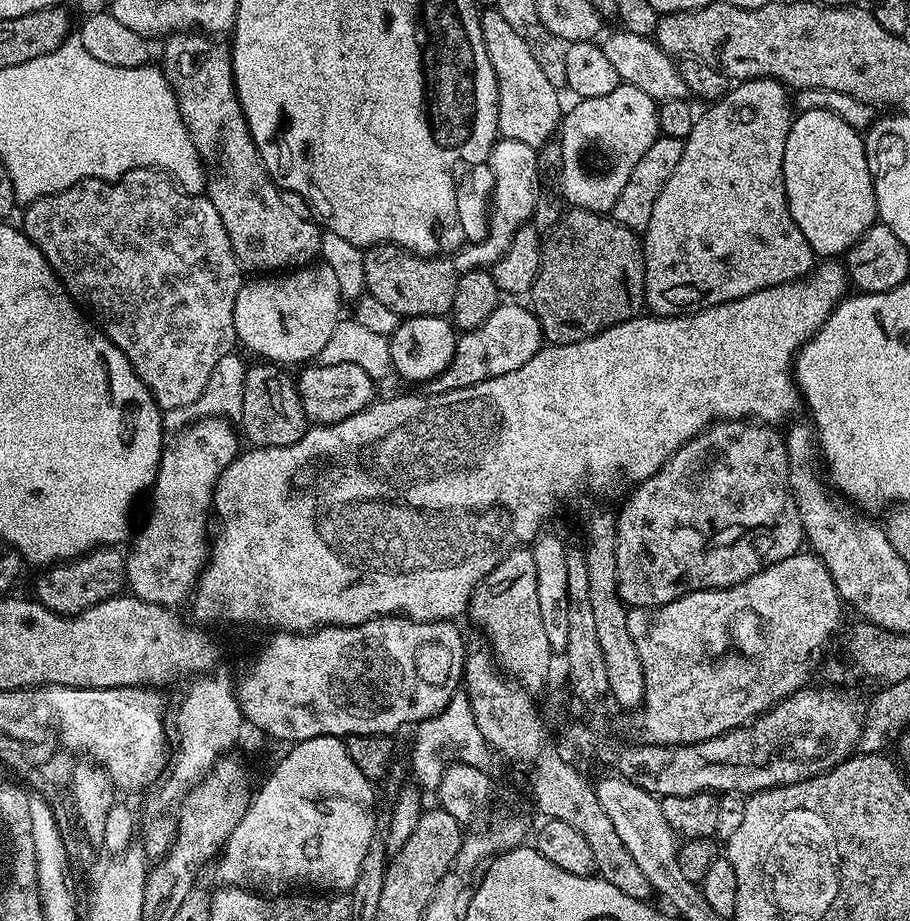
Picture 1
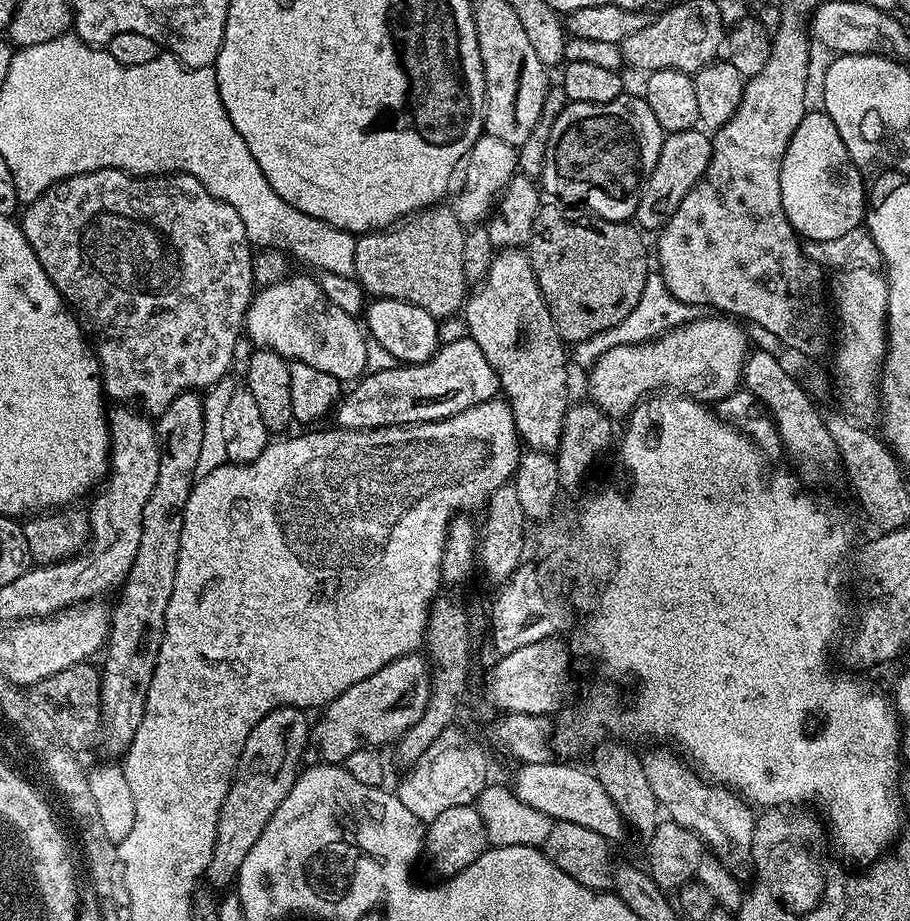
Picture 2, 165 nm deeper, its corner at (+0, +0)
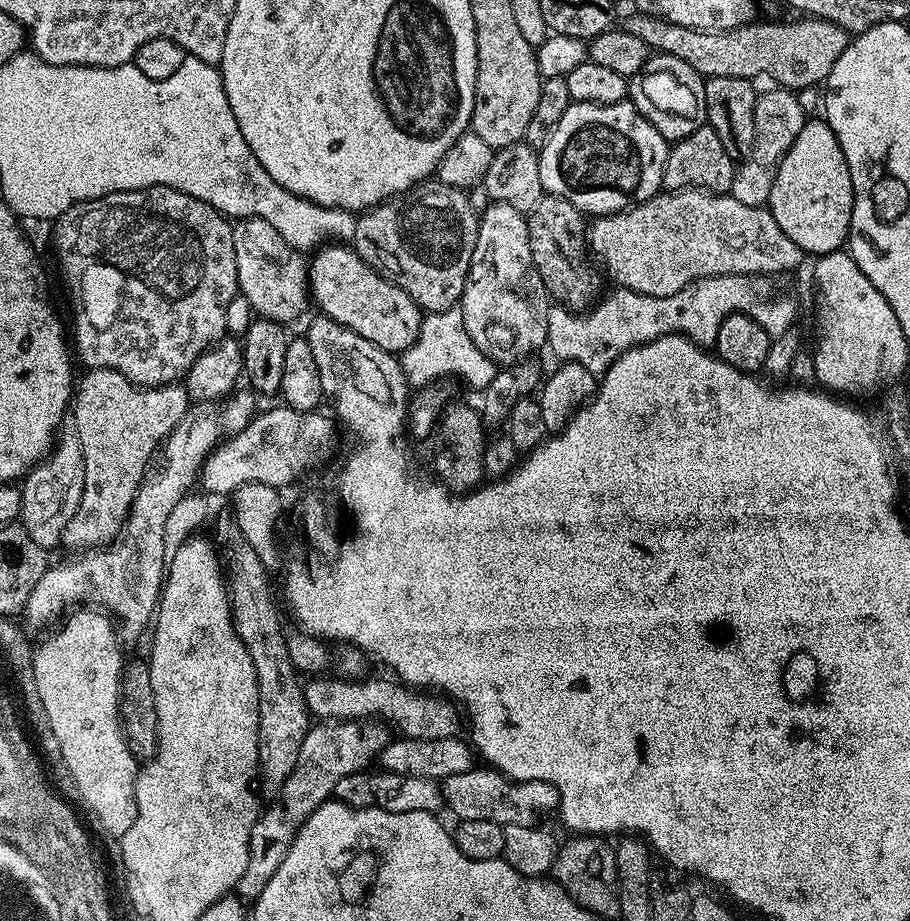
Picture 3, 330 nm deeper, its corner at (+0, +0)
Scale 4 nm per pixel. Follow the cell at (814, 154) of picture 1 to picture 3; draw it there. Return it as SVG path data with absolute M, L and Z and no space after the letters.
M823 118L805 119L794 144L778 166L770 190L766 207L774 222L778 222L786 238L798 242L803 252L811 255L813 252L813 257L819 258L841 251L847 245L853 206L850 170L842 146L838 146L838 138L834 138L834 130L830 130L828 121Z

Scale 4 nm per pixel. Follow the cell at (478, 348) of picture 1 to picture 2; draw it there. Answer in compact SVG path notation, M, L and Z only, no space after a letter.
M471 338L441 343L436 353L421 364L400 364L392 369L368 372L349 388L352 389L343 393L334 409L335 423L359 432L395 424L438 422L462 414L470 406L495 400L501 391L496 371Z

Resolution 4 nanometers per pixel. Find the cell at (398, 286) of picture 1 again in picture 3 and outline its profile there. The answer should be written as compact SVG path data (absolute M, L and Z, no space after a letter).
M429 178L359 213L350 244L366 266L373 268L391 284L399 286L425 313L445 311L459 305L478 238L479 224L478 213L470 210L465 189L446 186L441 180Z

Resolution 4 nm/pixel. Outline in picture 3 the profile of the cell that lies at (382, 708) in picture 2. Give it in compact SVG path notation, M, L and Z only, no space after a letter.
M364 720L320 722L309 727L302 750L298 750L294 770L290 770L286 782L275 793L273 800L276 801L261 811L260 817L254 822L254 830L250 830L250 858L246 862L246 870L242 870L242 878L235 886L235 895L245 902L255 902L262 890L266 890L266 882L274 878L274 870L282 866L282 858L286 858L306 818L310 818L310 814L314 814L314 810L318 810L318 806L332 796L334 786L338 786L340 779L346 778L346 774L365 771L369 767L367 764L379 757L380 751L390 741L387 731L389 729L383 723Z

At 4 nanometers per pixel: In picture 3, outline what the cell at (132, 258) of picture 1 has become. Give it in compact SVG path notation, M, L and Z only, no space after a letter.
M139 188L138 190L130 190L129 192L106 194L97 200L83 200L82 202L78 202L74 206L70 206L70 210L66 210L60 215L55 221L54 227L56 227L56 260L60 263L60 272L64 275L65 282L72 287L72 308L76 311L76 340L74 336L74 348L79 361L81 358L84 362L83 367L85 369L105 368L106 370L118 370L118 374L122 374L127 380L140 385L142 388L157 388L163 384L175 384L185 373L190 371L192 364L202 353L226 336L224 327L228 324L228 307L231 306L232 299L237 299L238 296L238 285L236 282L238 278L238 266L234 262L234 234L232 233L232 224L230 223L229 217L223 216L218 210L214 210L214 206L210 206L190 194L182 194L182 190L174 190L173 188Z

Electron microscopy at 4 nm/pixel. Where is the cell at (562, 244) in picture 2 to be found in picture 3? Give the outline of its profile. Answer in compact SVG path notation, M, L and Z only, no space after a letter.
M545 194L540 197L539 202L532 207L531 212L527 213L527 221L528 221L528 230L529 230L529 244L530 244L530 253L533 254L534 266L537 268L538 274L541 276L541 280L544 283L545 290L548 292L549 297L553 301L559 302L565 308L571 308L573 310L587 310L592 307L593 304L596 303L598 299L598 293L596 291L600 288L600 280L595 276L594 273L591 272L590 269L587 268L586 265L583 264L582 261L579 260L580 256L580 244L582 248L582 240L581 237L585 235L586 232L586 216L585 213L581 212L579 208L574 207L572 203L568 200L563 200L561 196L553 196L551 194Z

